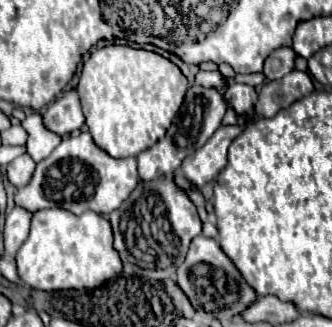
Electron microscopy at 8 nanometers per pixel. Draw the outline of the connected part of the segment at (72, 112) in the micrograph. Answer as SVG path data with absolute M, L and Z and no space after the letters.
M68 90L62 98L48 104L46 110L42 112L42 120L44 120L44 126L58 136L80 130L84 124L84 114L80 110L76 90Z

